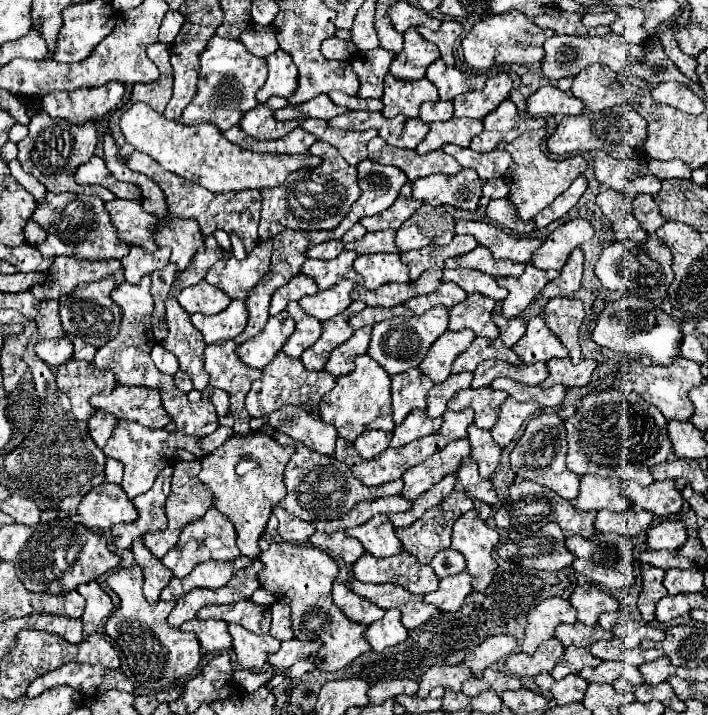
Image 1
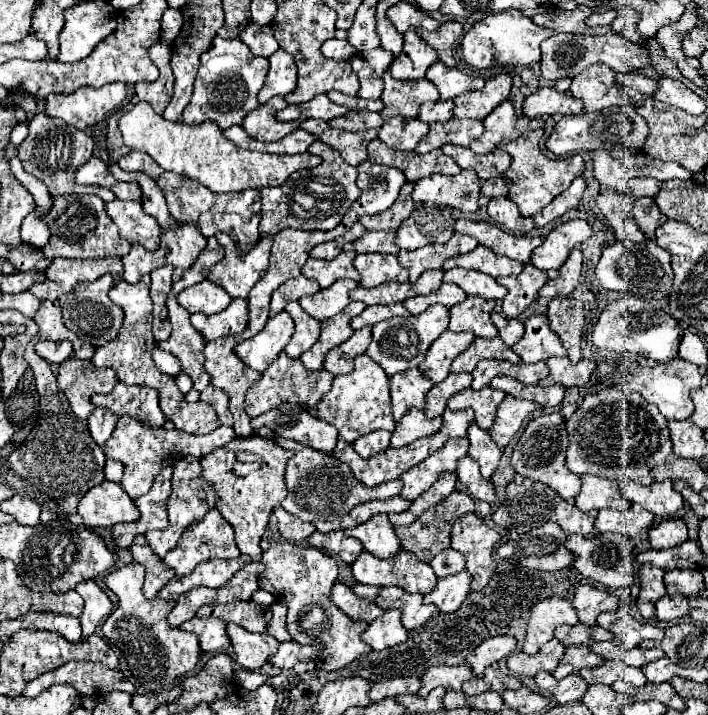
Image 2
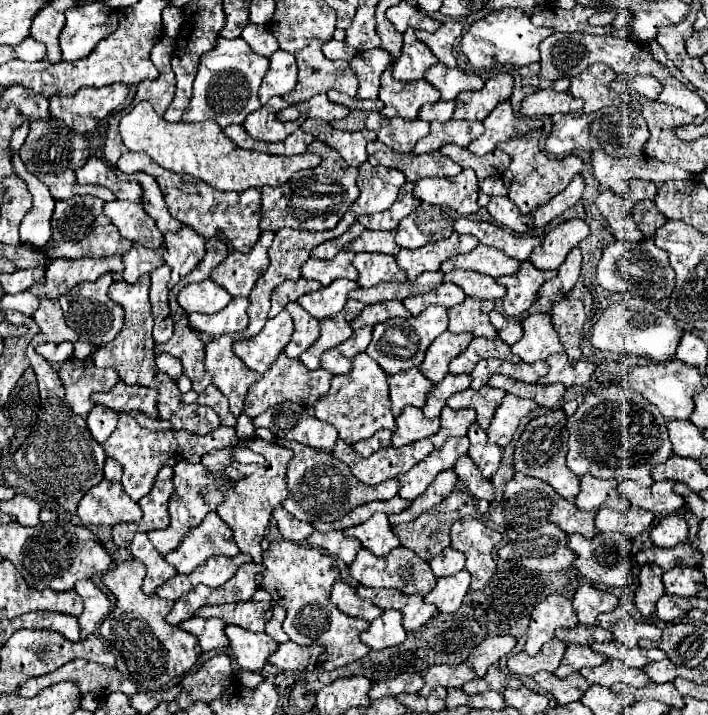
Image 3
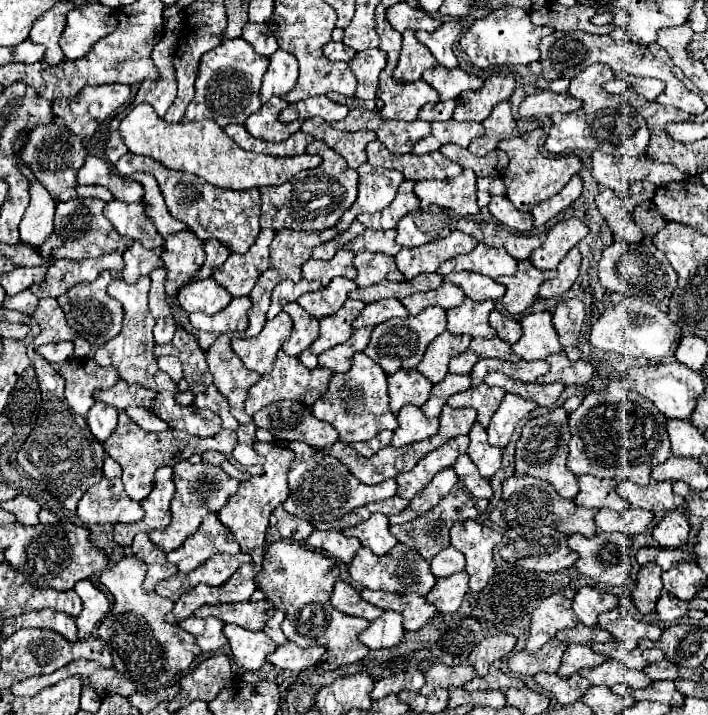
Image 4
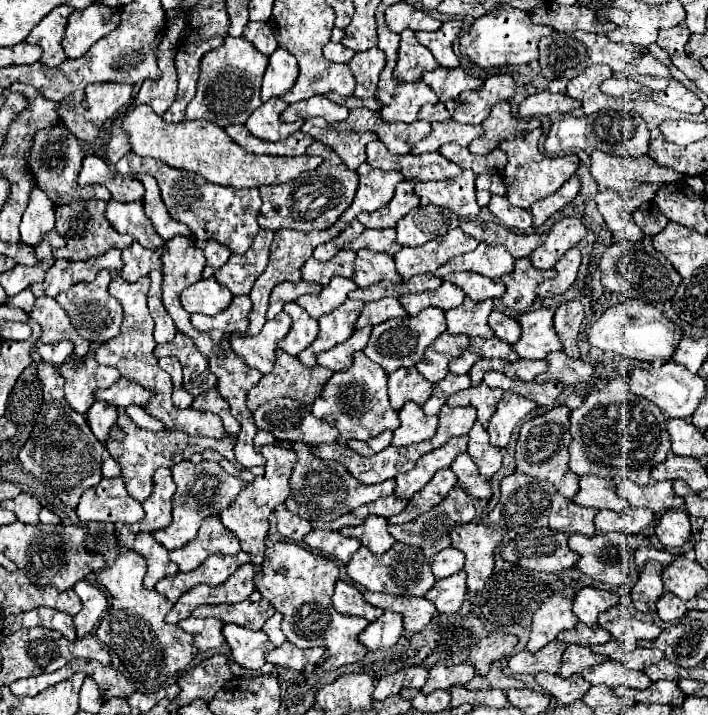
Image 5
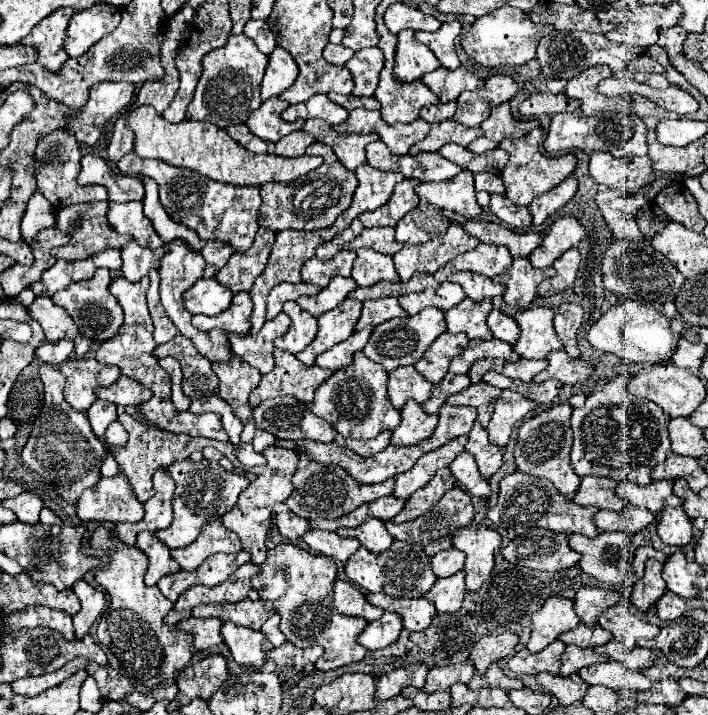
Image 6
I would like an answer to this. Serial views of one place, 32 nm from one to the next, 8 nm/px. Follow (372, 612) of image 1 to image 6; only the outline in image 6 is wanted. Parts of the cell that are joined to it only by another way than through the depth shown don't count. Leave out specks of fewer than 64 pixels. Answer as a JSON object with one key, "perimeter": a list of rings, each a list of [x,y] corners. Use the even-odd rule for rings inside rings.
{"perimeter":[[[342,580],[334,582],[334,606],[340,614],[360,616],[368,622],[378,620],[384,614],[380,608],[368,604],[366,596],[358,588],[354,588],[352,584],[342,582]]]}

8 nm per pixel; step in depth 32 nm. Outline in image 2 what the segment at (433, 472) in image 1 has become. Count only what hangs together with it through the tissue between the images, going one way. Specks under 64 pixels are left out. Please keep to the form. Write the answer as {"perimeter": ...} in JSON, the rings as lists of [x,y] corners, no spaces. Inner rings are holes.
{"perimeter":[[[468,438],[448,440],[444,448],[436,450],[426,460],[422,460],[418,466],[410,468],[408,472],[400,476],[400,480],[404,482],[400,496],[404,500],[416,500],[422,492],[426,492],[436,482],[436,478],[442,472],[454,472],[458,460],[466,454],[468,454]]]}

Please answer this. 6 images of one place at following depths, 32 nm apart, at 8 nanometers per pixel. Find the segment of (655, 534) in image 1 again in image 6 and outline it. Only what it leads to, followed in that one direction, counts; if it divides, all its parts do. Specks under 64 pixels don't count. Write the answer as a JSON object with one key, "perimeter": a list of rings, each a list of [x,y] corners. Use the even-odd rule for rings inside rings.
{"perimeter":[[[666,508],[658,520],[658,536],[670,546],[686,546],[692,540],[692,522],[682,508]]]}

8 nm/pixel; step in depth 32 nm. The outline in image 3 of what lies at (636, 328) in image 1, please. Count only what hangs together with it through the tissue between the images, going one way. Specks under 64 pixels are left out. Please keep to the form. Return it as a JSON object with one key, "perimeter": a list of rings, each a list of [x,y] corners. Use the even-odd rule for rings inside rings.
{"perimeter":[[[624,298],[618,304],[608,306],[600,320],[594,324],[590,342],[598,350],[610,350],[618,354],[632,354],[642,356],[654,362],[666,362],[674,358],[678,342],[682,338],[682,332],[674,318],[670,318],[668,312],[656,308],[654,304],[642,300],[642,298]]]}

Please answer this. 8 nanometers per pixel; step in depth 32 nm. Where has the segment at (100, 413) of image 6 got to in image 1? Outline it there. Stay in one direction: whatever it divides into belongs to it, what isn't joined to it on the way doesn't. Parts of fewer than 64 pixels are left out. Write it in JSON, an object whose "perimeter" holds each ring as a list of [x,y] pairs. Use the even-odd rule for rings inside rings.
{"perimeter":[[[96,410],[90,420],[88,420],[88,428],[90,428],[90,436],[96,442],[98,448],[104,448],[104,444],[108,442],[114,426],[116,426],[116,416],[112,416],[110,412],[100,412]]]}

